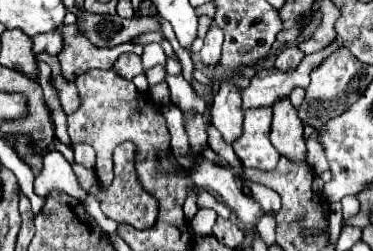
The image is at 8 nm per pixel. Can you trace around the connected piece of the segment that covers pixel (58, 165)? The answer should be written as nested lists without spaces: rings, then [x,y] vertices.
[[[52,149],[52,151],[46,153],[46,157],[44,157],[44,169],[36,177],[36,181],[34,181],[34,191],[40,197],[50,195],[50,191],[54,191],[54,189],[64,191],[70,197],[80,199],[80,201],[84,201],[84,197],[88,195],[80,187],[78,177],[72,171],[72,165],[56,149]]]

